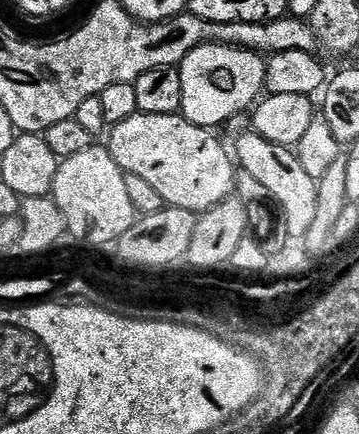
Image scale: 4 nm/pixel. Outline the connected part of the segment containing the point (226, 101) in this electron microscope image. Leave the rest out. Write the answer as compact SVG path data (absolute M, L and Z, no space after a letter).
M205 43L192 49L192 53L182 59L178 72L184 92L180 114L196 125L211 129L218 129L221 123L236 118L241 111L249 112L259 102L266 86L263 56L257 51L219 43Z

